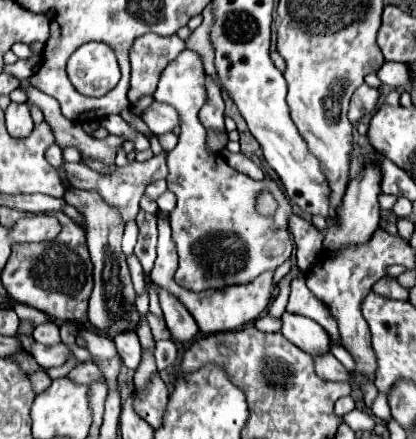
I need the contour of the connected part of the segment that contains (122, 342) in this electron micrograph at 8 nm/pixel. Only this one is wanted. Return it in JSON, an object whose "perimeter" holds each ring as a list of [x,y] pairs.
{"perimeter":[[[120,332],[114,338],[114,342],[116,342],[118,354],[120,354],[124,366],[130,370],[136,370],[140,364],[140,358],[142,358],[142,346],[140,346],[138,334],[136,332]]]}

